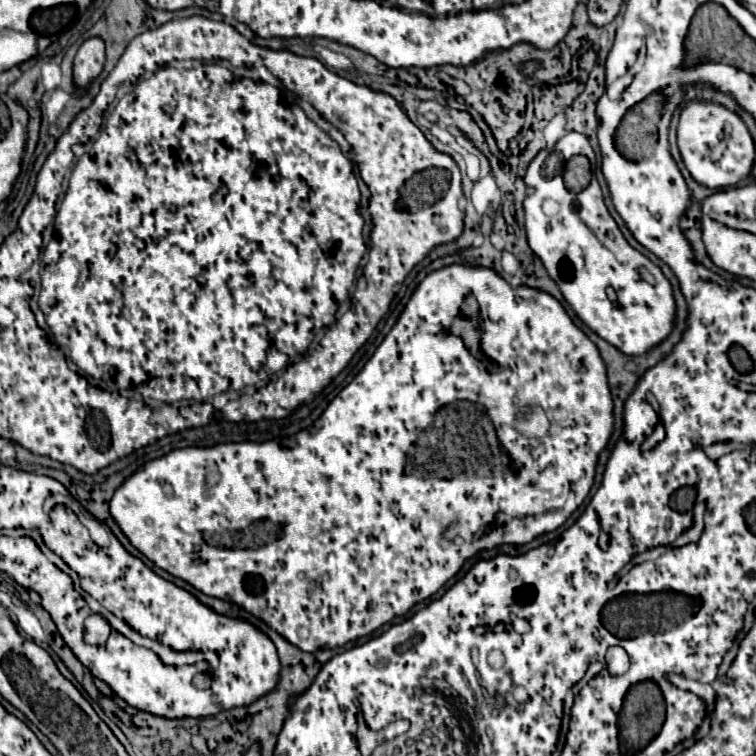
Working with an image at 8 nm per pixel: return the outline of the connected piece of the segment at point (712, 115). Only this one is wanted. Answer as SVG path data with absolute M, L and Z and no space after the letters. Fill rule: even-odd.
M692 102L680 114L678 124L678 148L684 160L684 166L692 174L692 178L712 190L728 188L746 178L754 164L754 140L746 128L746 124L730 110L708 104L708 102ZM722 144L722 154L714 156L716 148Z

